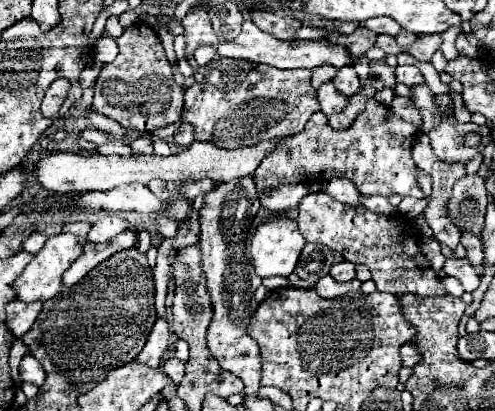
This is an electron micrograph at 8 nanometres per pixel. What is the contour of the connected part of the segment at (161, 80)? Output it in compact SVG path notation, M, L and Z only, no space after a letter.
M134 23L118 37L118 47L118 57L106 63L96 79L92 109L108 111L108 118L140 134L174 123L184 105L184 91L174 83L172 67L156 31L148 23Z

